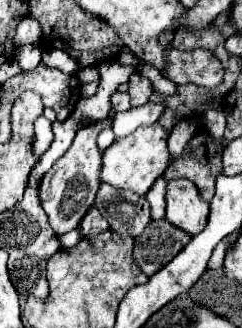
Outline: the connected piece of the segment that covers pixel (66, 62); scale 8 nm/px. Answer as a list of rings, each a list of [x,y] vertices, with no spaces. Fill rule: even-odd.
[[[45,50],[41,62],[45,66],[49,66],[49,68],[59,68],[59,70],[63,70],[67,74],[77,72],[77,62],[73,62],[73,58],[69,58],[69,54],[65,54],[61,50],[59,50],[59,54],[53,54],[53,50]]]

